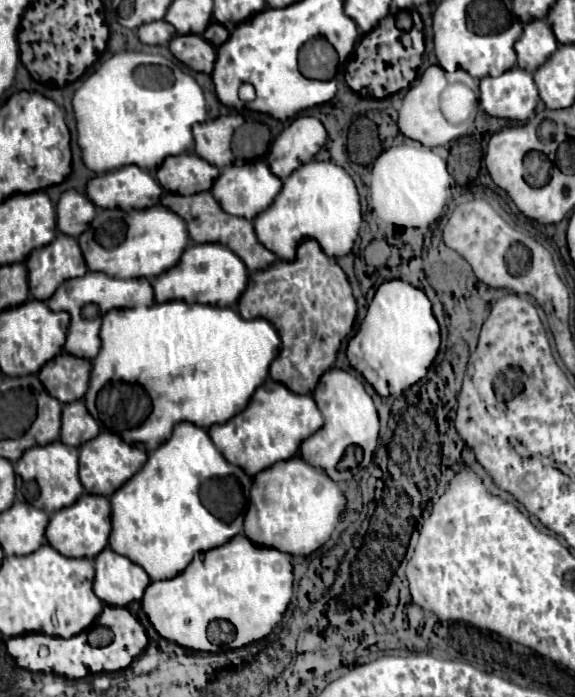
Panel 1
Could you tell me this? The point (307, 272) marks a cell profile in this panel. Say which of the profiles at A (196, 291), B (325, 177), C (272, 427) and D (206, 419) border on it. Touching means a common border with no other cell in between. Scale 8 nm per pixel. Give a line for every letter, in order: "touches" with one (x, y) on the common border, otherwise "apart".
A: touches (243, 291)
B: touches (301, 243)
C: touches (288, 388)
D: touches (275, 330)

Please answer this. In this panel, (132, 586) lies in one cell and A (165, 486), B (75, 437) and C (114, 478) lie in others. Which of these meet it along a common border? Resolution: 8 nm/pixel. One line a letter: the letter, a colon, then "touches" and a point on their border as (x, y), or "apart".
A: touches (131, 560)
B: apart
C: apart

